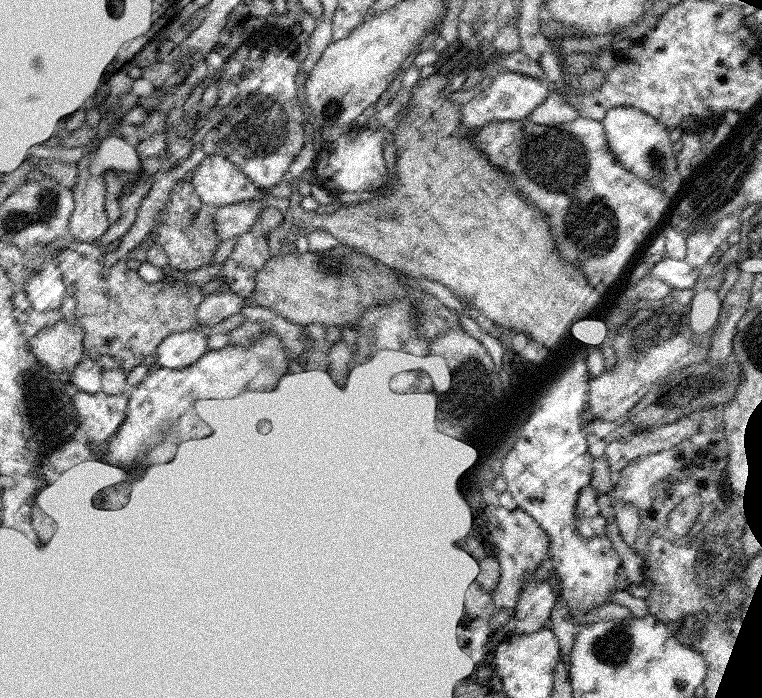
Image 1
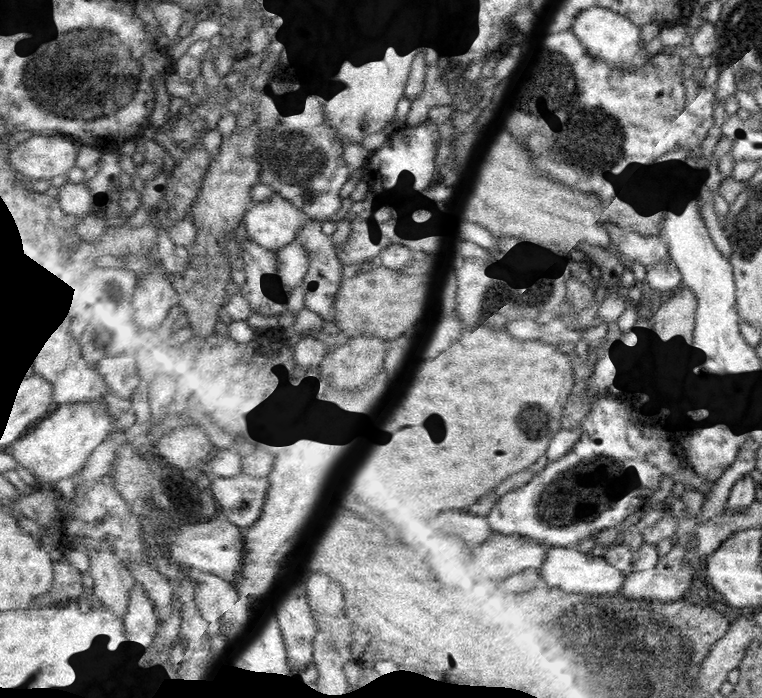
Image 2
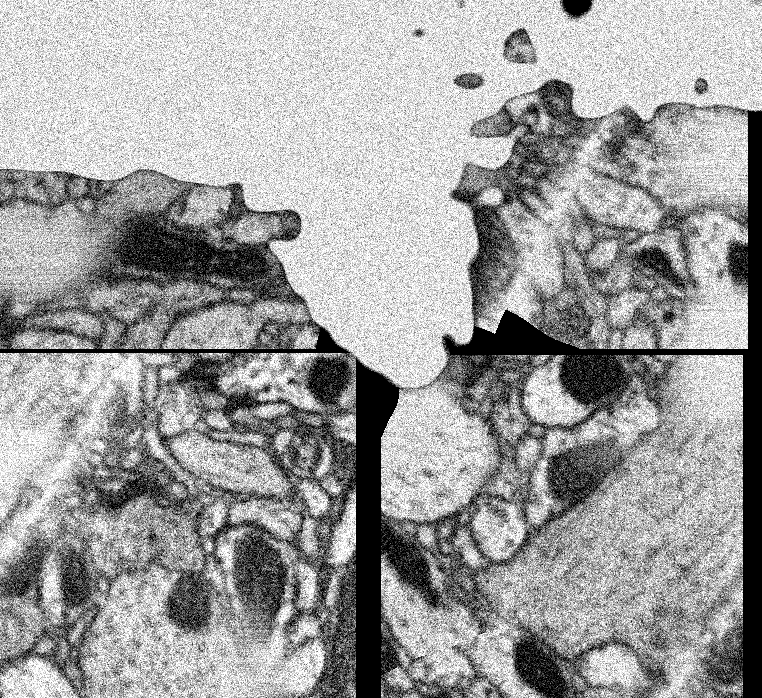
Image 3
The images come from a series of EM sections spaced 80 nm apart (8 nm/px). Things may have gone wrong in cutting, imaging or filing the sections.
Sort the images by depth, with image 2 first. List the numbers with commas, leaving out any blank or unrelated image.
2, 1, 3

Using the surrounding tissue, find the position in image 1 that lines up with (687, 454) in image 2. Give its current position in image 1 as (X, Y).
(495, 532)

